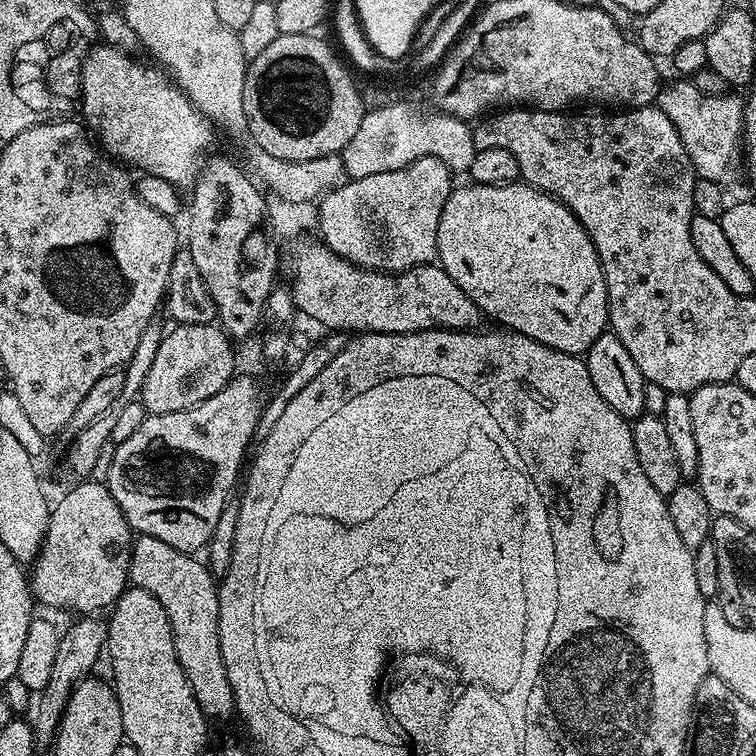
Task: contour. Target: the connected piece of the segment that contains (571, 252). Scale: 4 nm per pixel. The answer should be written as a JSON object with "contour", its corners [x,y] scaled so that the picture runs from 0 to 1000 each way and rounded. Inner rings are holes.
{"contour":[[[692,241],[681,243],[618,242],[610,249],[608,245],[599,247],[598,254],[590,262],[590,272],[585,272],[585,288],[579,294],[579,325],[577,327],[581,353],[586,354],[590,362],[595,362],[601,373],[606,373],[606,378],[632,403],[642,419],[652,418],[661,427],[657,430],[688,439],[692,444],[700,444],[702,450],[717,452],[739,466],[753,466],[757,471],[776,467],[779,458],[806,433],[804,385],[796,347],[791,341],[791,331],[775,310],[772,300],[765,294],[765,288],[759,288],[755,278],[741,265],[734,265],[728,257]]]}

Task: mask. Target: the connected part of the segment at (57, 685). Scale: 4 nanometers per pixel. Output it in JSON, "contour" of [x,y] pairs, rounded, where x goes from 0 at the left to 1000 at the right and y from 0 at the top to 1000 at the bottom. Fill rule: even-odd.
{"contour":[[[116,812],[110,817],[101,817],[90,832],[87,829],[83,832],[71,869],[71,882],[66,885],[66,902],[61,902],[58,914],[52,917],[45,931],[45,940],[40,947],[40,956],[49,980],[67,980],[73,975],[93,918],[102,905],[120,890],[116,888],[131,876],[132,862],[135,868],[139,861],[143,849],[143,827],[136,819],[127,819],[132,817]]]}

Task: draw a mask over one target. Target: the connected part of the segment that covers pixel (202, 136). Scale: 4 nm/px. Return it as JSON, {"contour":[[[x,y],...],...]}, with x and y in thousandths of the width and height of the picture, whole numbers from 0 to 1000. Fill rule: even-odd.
{"contour":[[[139,57],[123,62],[112,74],[111,85],[104,93],[103,118],[103,139],[111,147],[110,163],[120,171],[124,180],[127,173],[126,184],[144,208],[165,218],[176,217],[177,221],[187,222],[187,229],[220,235],[220,241],[225,241],[234,251],[253,250],[263,235],[276,202],[283,165],[259,144],[249,126],[233,112],[231,104],[216,89],[175,78],[180,77]]]}

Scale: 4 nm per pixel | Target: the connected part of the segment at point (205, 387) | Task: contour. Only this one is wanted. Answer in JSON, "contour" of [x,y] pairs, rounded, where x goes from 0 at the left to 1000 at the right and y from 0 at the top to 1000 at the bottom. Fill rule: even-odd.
{"contour":[[[284,427],[233,429],[229,435],[229,439],[224,438],[218,443],[217,451],[209,458],[209,468],[204,468],[198,495],[193,495],[193,505],[185,517],[184,533],[190,534],[189,544],[204,550],[239,545],[272,532],[272,526],[283,526],[283,521],[288,521],[288,516],[298,513],[313,491],[312,466],[307,462],[308,451],[291,431]]]}

